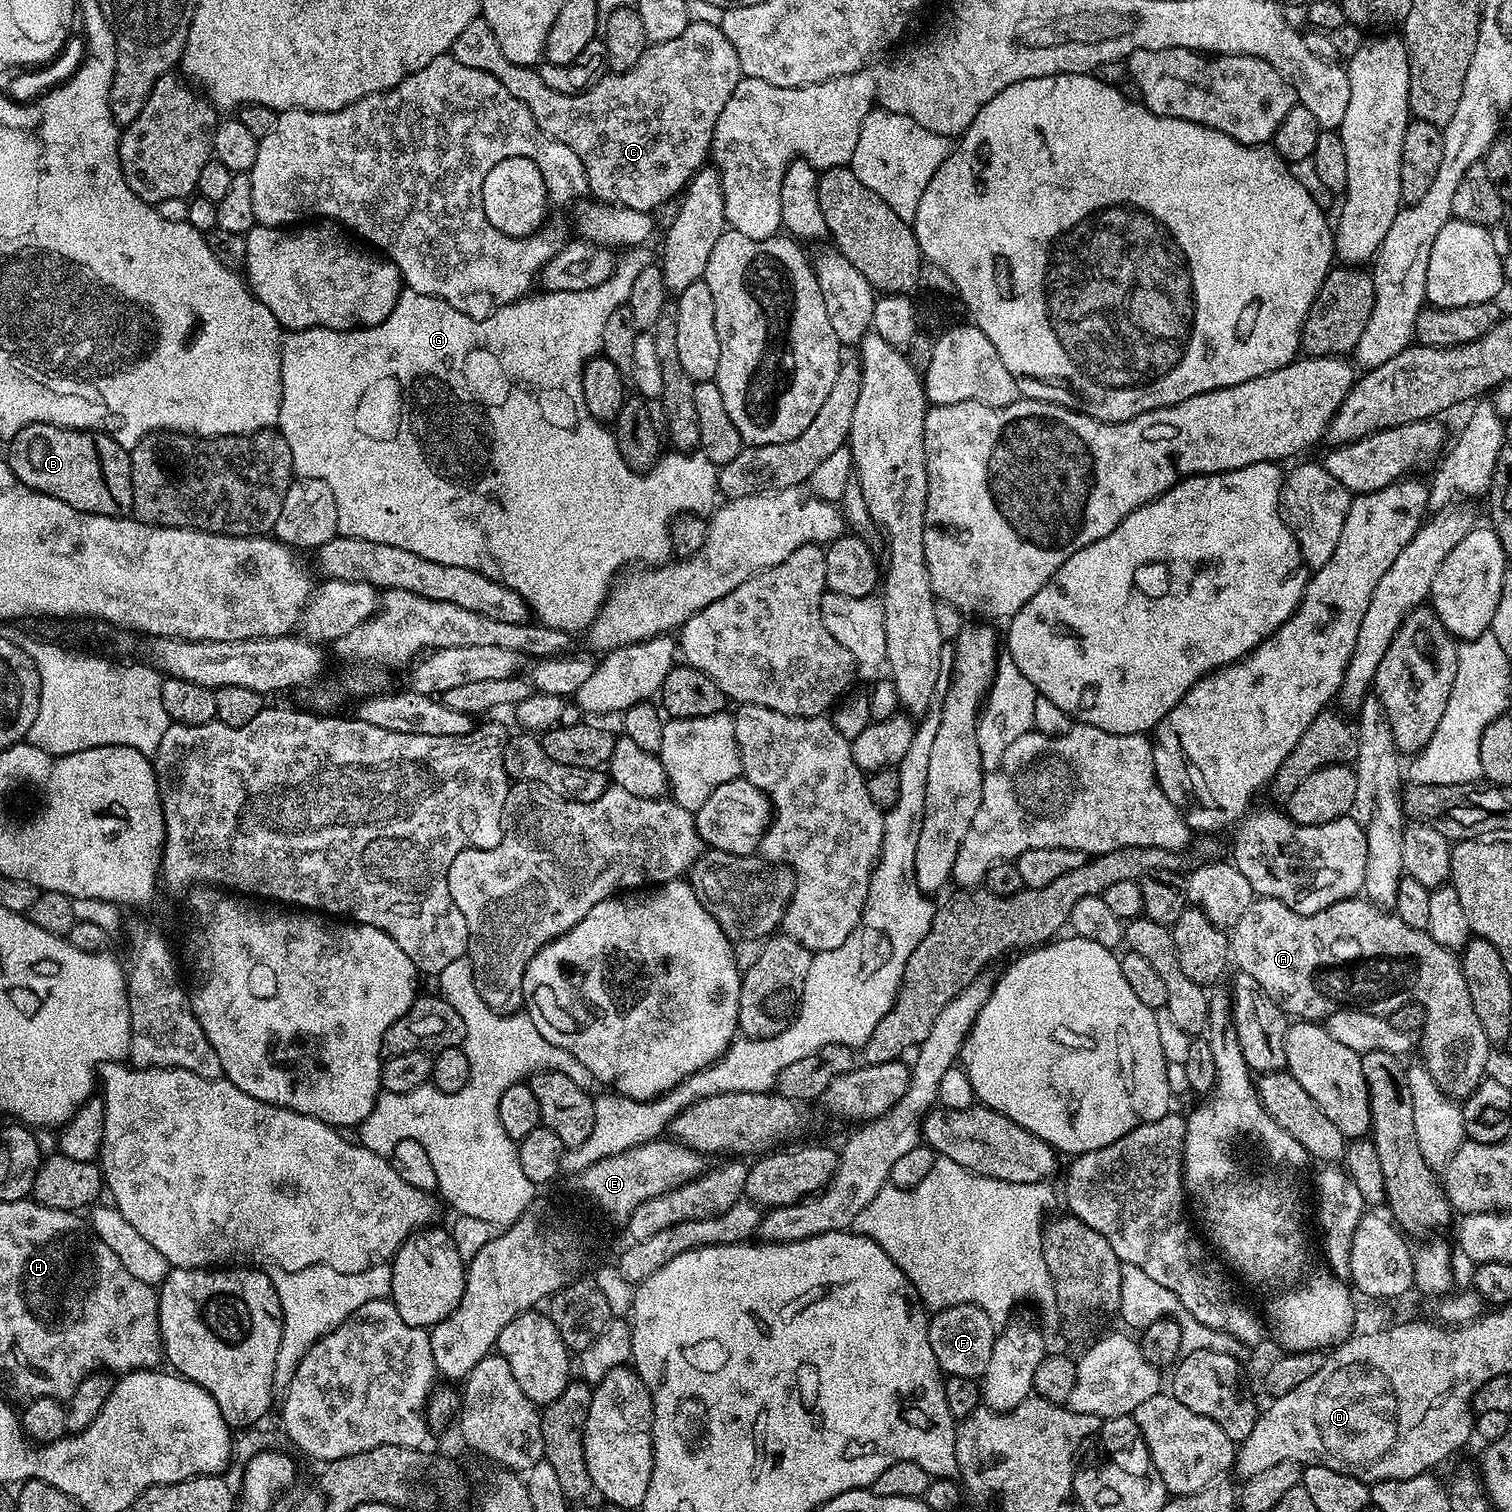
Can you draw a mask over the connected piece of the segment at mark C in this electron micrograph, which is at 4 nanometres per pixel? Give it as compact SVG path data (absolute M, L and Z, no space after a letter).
M477 18L474 22L467 24L462 30L462 34L458 34L458 38L454 38L454 46L450 55L458 62L462 62L462 66L474 66L474 70L482 70L486 74L498 78L498 82L502 82L502 86L506 86L506 90L510 90L510 94L514 94L514 98L522 101L530 110L530 114L534 114L534 122L538 122L541 132L545 132L551 140L562 142L562 146L570 146L570 150L574 150L574 154L578 154L578 158L582 158L582 166L586 170L588 179L589 193L597 201L651 214L656 212L655 208L662 207L671 196L679 197L693 174L705 167L712 151L714 126L718 122L718 114L722 114L722 106L726 106L726 102L730 102L730 94L734 94L734 86L738 86L738 82L742 78L738 54L734 50L734 46L730 46L730 38L726 38L726 34L718 24L707 24L697 20L689 22L686 30L682 30L682 34L678 34L678 38L674 38L670 42L649 44L644 49L642 58L638 58L638 62L634 62L634 66L630 66L630 70L601 75L596 83L578 94L558 94L558 90L550 90L550 86L546 86L546 82L542 82L540 73L535 67L510 62L510 58L506 58L506 54L502 54L502 46L498 46L498 38L494 38L494 30L490 30L490 26L483 18Z

